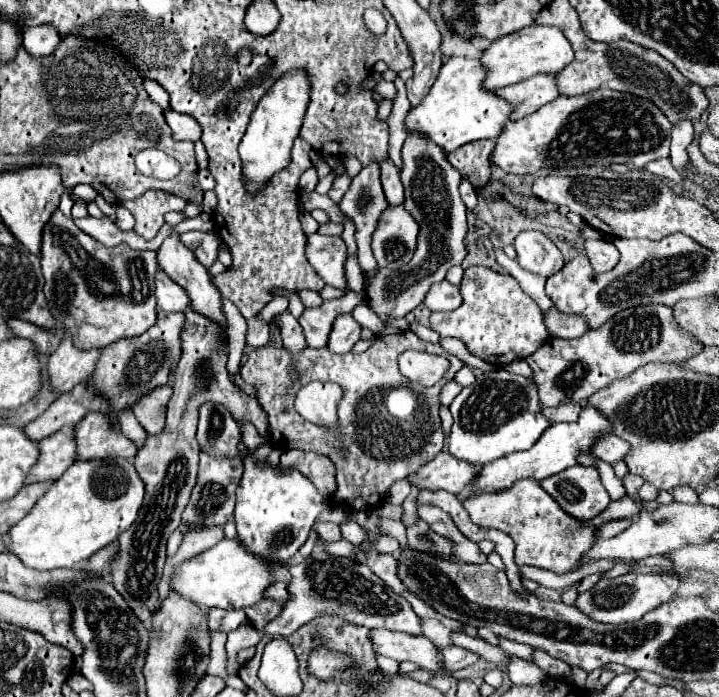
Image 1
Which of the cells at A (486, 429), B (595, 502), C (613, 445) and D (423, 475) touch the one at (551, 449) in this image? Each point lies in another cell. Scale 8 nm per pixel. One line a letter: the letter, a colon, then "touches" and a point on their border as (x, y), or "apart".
A: touches (516, 451)
B: touches (558, 472)
C: touches (598, 437)
D: touches (473, 479)

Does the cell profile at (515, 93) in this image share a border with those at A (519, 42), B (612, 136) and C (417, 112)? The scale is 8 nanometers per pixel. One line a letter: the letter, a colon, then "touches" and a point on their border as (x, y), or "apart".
A: touches (525, 80)
B: touches (535, 110)
C: touches (505, 103)

